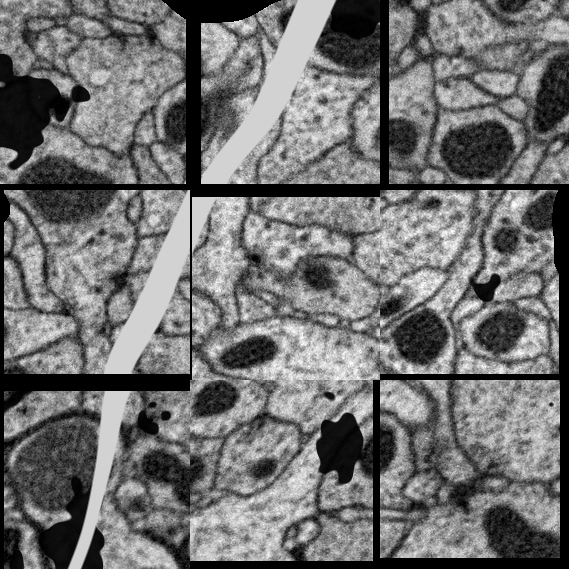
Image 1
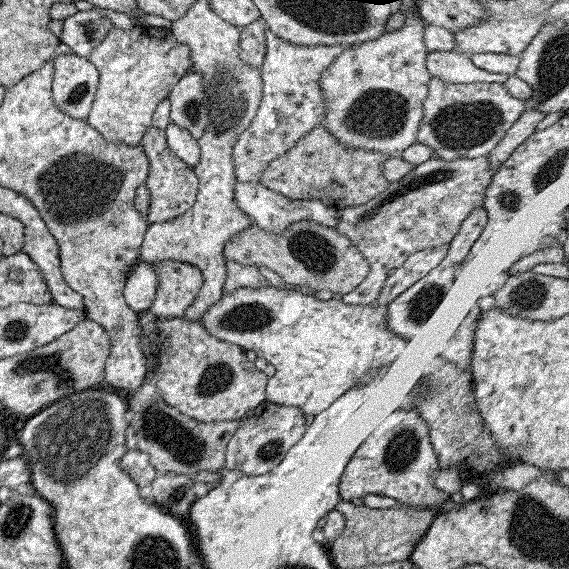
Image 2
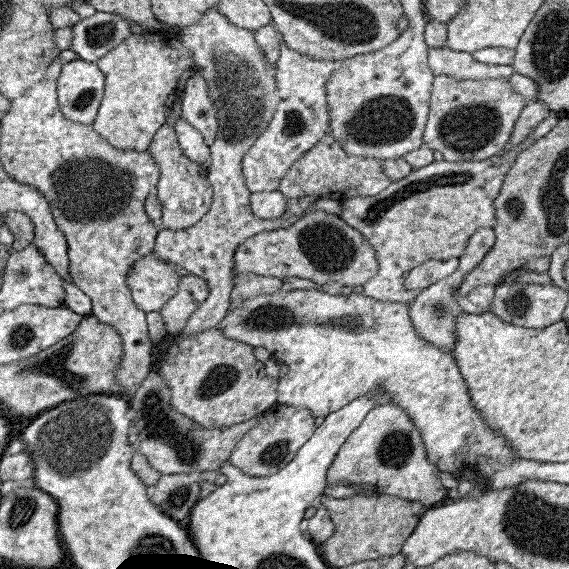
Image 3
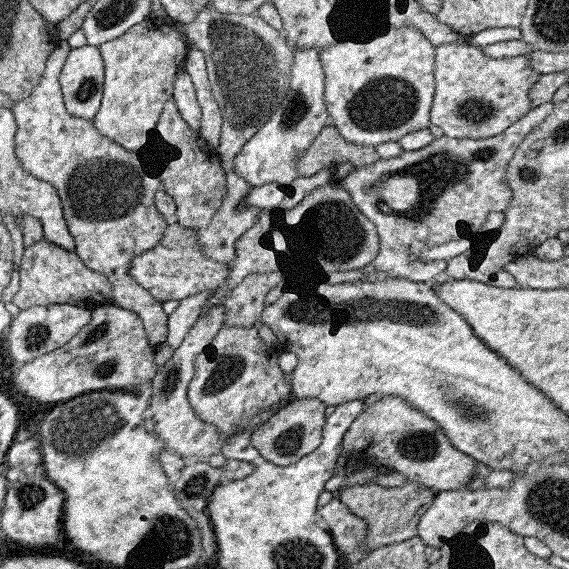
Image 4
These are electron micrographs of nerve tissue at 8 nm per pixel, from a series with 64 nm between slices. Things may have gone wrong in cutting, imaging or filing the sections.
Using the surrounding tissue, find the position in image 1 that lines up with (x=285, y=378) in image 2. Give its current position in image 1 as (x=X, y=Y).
(x=285, y=394)

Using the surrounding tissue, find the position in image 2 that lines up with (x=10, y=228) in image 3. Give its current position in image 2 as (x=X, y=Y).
(x=2, y=232)

